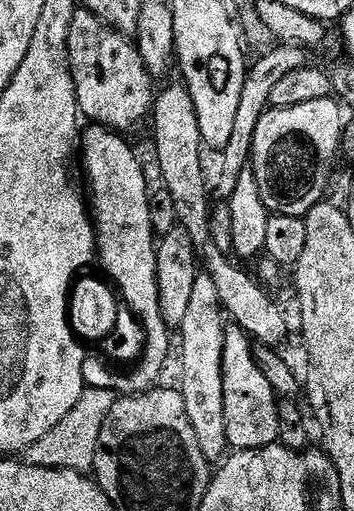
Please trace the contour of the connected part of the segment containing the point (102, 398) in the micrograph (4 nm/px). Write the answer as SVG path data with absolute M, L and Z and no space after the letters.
M84 388L81 399L49 435L37 439L37 443L25 450L25 461L28 465L40 465L46 469L72 469L81 474L94 470L97 447L101 439L101 427L105 427L105 419L109 411L113 411L117 394L113 389Z

